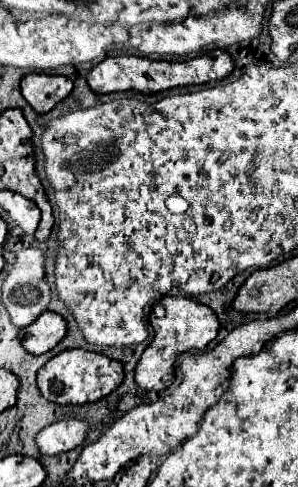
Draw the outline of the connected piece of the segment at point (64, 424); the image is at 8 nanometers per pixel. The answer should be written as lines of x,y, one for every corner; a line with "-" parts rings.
63,419
41,429
35,437
35,443
43,455
57,455
81,445
87,435
87,429
87,421

